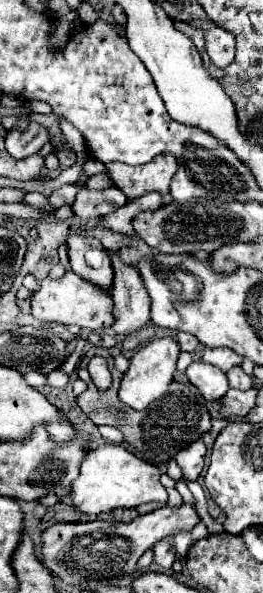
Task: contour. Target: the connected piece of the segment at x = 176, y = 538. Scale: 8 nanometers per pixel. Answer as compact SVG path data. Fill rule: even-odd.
M177 532L177 534L173 534L173 546L175 546L175 552L179 556L185 556L191 544L193 544L191 532Z

